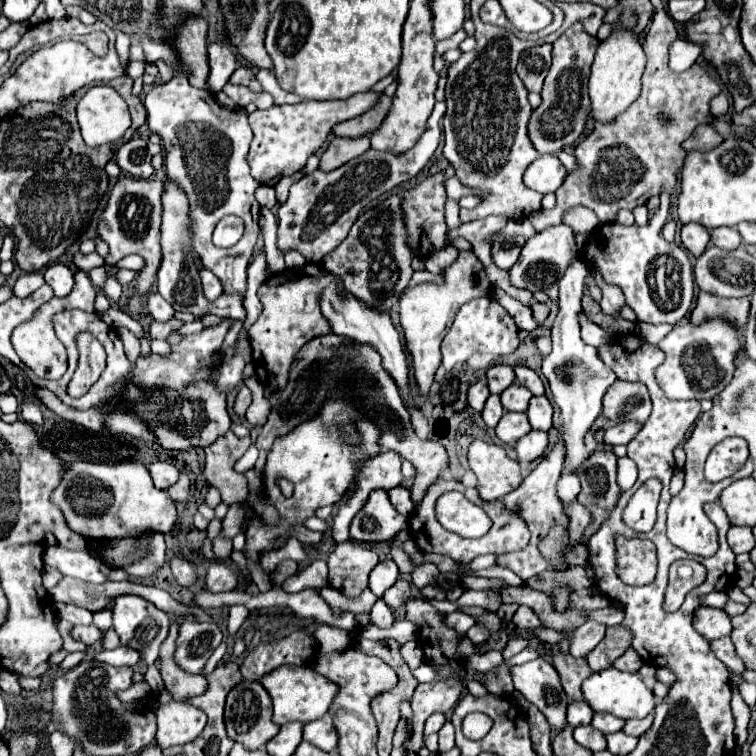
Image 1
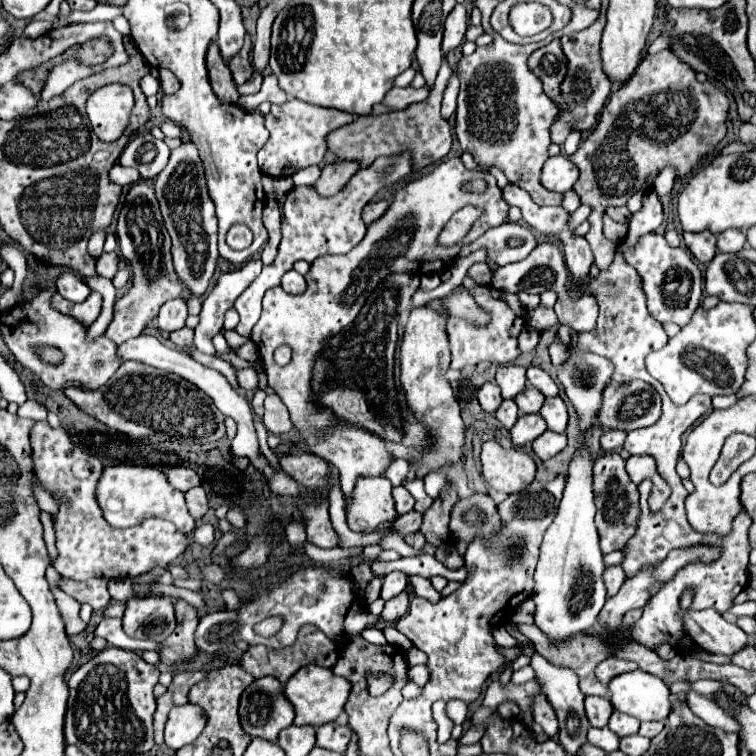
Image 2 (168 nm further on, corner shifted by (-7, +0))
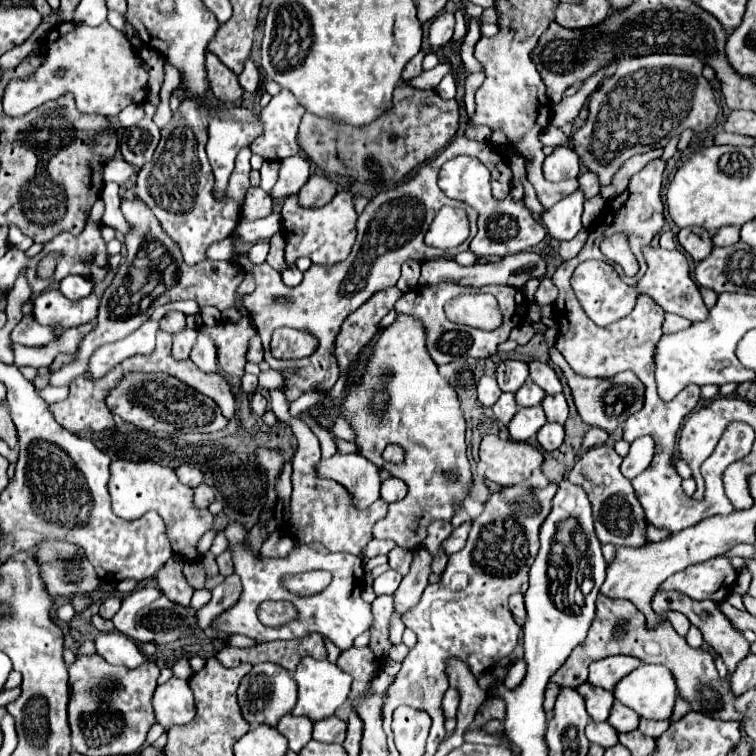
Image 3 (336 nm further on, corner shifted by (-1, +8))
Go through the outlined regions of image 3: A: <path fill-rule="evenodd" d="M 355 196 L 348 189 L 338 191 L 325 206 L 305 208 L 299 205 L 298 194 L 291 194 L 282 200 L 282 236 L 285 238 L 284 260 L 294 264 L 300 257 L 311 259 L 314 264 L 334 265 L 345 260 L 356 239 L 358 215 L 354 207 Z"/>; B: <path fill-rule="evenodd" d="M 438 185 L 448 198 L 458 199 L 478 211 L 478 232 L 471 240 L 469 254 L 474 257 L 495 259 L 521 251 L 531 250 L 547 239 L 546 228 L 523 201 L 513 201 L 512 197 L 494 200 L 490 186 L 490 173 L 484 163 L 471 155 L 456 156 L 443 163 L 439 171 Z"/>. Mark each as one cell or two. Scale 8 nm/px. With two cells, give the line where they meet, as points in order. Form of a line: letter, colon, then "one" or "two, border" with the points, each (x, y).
A: one
B: one

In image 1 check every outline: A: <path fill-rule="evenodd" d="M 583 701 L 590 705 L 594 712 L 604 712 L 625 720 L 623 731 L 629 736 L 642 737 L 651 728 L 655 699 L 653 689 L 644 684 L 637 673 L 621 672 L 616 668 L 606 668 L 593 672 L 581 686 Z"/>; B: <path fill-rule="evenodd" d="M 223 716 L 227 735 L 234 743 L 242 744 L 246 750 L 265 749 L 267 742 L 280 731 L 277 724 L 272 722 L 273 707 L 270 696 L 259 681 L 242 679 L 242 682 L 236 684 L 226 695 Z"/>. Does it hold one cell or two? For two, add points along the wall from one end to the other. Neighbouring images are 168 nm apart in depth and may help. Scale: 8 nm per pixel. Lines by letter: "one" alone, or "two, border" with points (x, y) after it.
A: two, border (652, 713), (650, 712), (640, 718), (629, 718), (625, 721)
B: one

